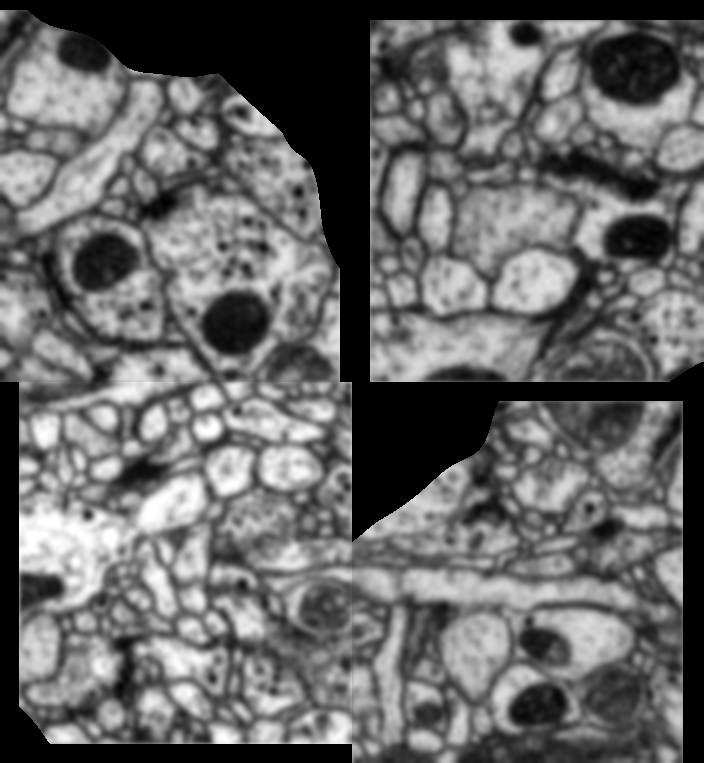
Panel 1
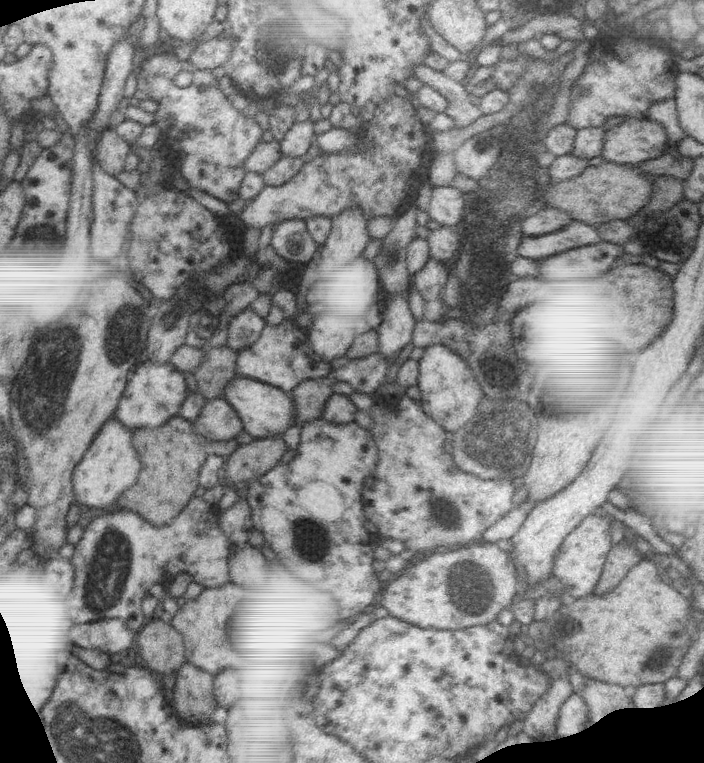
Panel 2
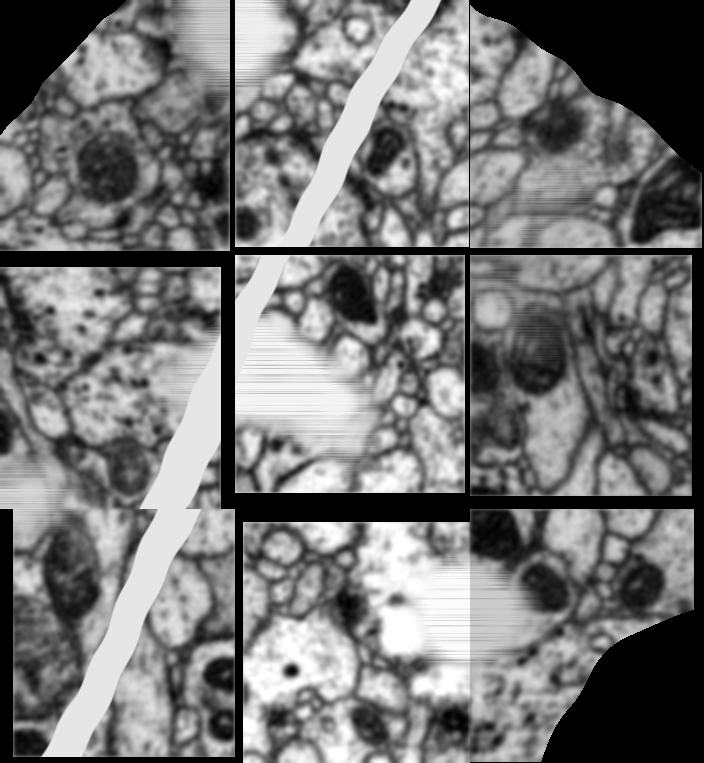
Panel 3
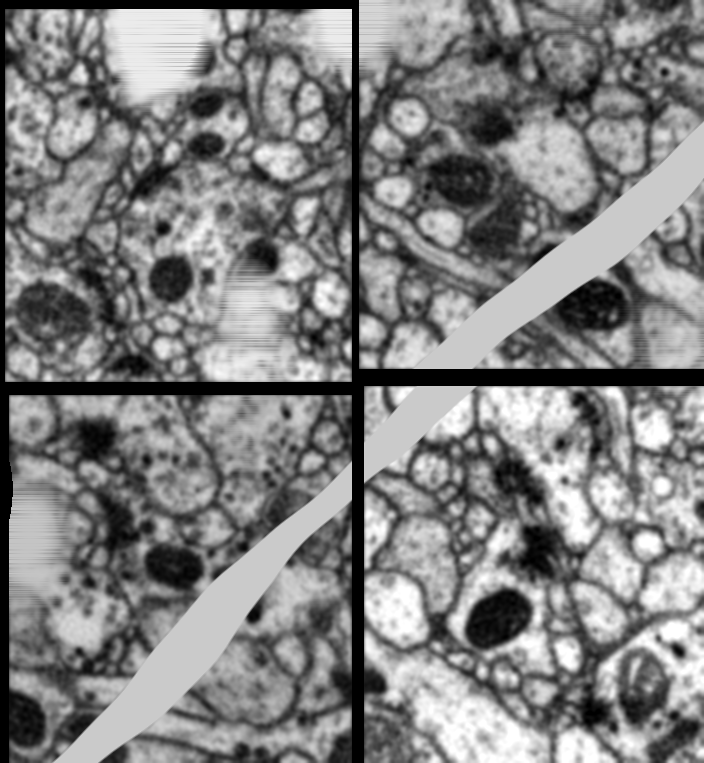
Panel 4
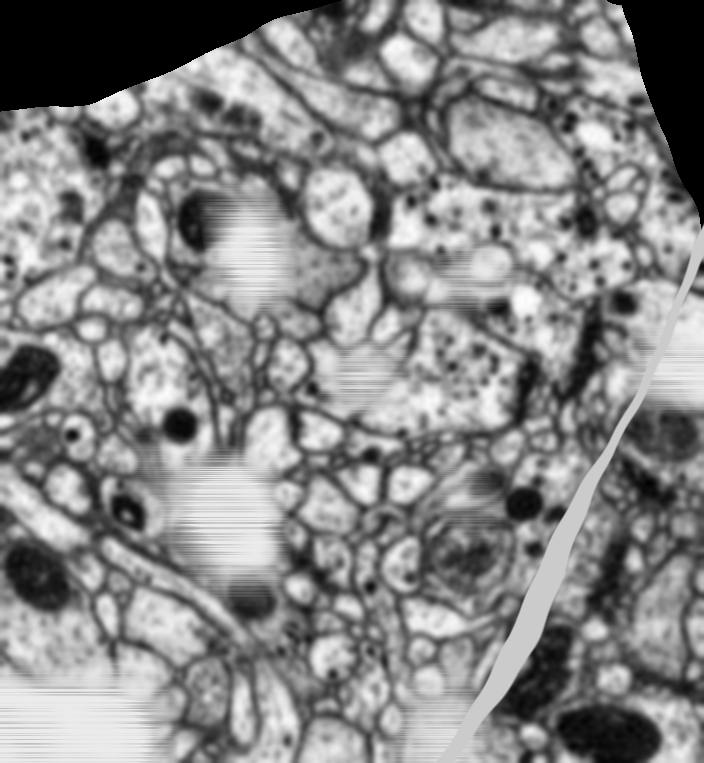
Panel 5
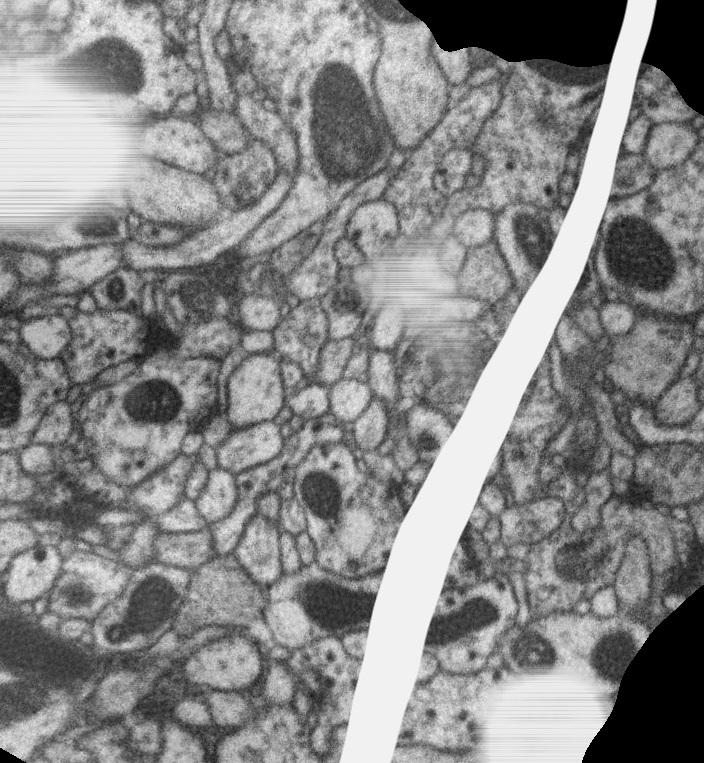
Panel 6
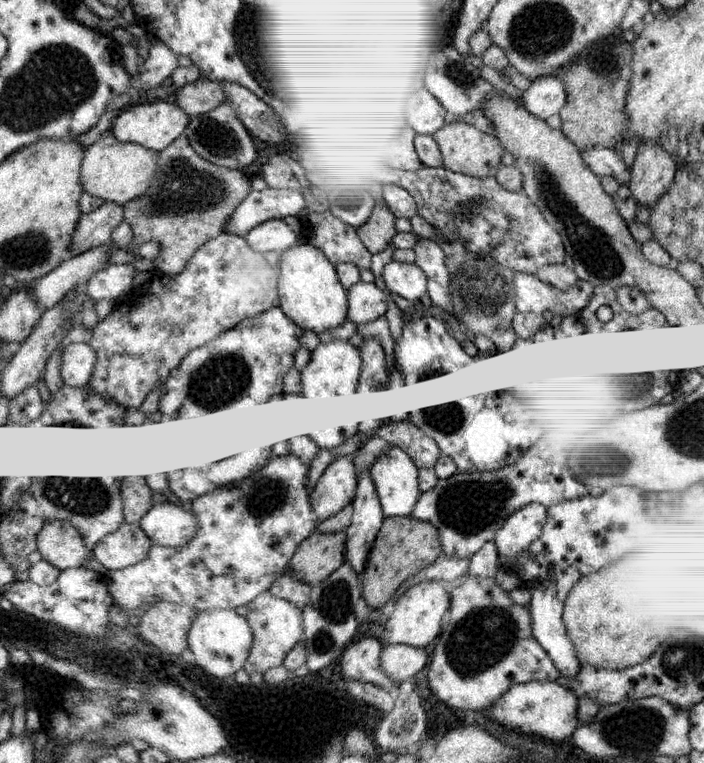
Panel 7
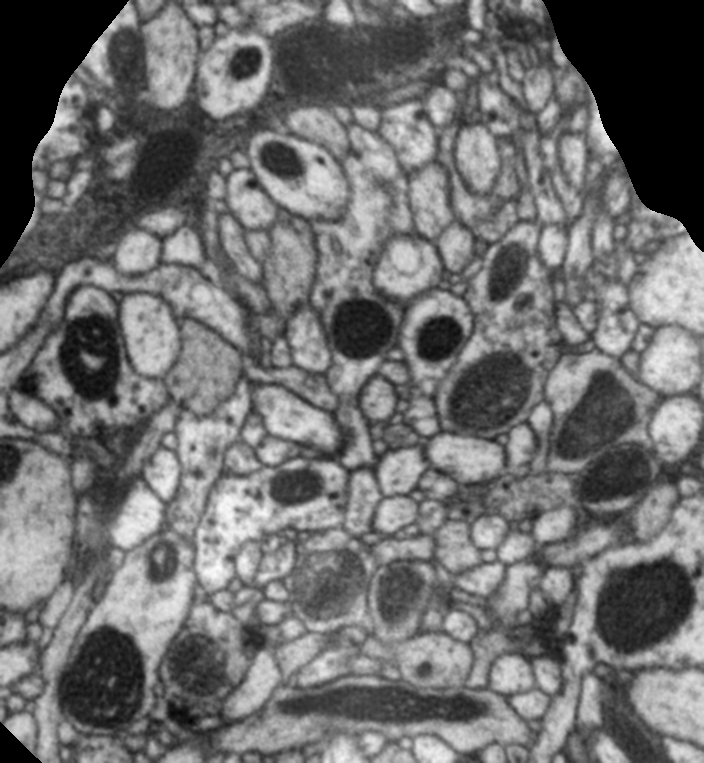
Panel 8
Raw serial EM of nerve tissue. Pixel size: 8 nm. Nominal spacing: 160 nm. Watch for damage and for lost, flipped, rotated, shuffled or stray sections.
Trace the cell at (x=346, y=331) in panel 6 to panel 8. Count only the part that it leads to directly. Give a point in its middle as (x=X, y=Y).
(x=488, y=529)

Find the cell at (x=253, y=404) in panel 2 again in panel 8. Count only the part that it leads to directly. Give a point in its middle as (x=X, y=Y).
(x=473, y=460)

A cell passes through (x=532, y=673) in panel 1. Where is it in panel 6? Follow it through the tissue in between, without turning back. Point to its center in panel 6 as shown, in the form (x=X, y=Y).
(x=373, y=227)

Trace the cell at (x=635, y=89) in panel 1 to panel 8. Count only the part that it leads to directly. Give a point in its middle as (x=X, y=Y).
(x=431, y=199)

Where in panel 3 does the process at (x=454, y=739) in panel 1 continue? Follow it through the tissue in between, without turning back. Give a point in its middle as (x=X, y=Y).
(x=510, y=237)

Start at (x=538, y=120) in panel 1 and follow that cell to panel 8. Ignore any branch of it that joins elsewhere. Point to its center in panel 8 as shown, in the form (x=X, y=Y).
(x=457, y=245)

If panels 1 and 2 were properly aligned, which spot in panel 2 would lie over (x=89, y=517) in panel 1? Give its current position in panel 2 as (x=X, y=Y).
(x=393, y=110)

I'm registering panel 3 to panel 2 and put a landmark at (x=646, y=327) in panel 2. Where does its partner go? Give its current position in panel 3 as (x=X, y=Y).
(x=563, y=268)

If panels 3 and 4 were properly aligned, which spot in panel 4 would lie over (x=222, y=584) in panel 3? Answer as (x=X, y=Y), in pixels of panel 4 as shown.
(x=423, y=565)

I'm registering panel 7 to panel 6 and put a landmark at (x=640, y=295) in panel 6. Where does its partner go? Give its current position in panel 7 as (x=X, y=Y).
(x=564, y=75)

